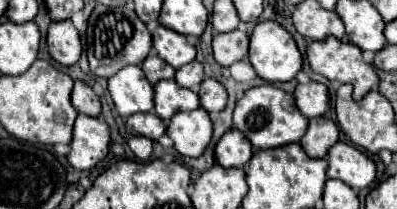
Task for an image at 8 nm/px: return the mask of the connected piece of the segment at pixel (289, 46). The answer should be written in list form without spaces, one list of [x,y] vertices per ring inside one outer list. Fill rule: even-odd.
[[[259,22],[251,34],[249,62],[267,82],[289,82],[303,66],[293,36],[277,22]]]

